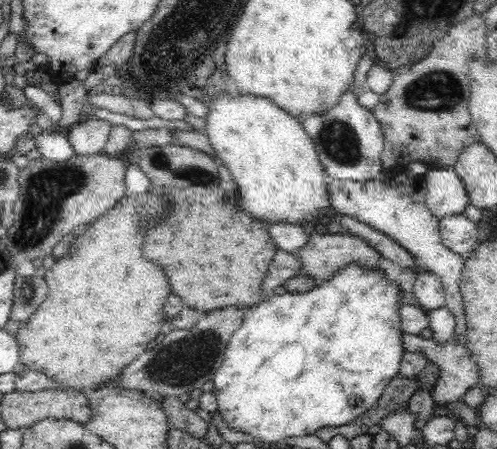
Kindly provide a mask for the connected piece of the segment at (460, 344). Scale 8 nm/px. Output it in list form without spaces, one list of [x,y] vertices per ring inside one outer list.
[[[402,331],[400,334],[400,343],[408,352],[424,352],[427,355],[427,360],[438,364],[440,368],[440,376],[433,384],[429,391],[435,405],[444,406],[450,402],[460,401],[462,395],[470,386],[478,385],[478,369],[476,369],[476,361],[472,361],[472,357],[468,355],[466,349],[466,339],[464,336],[461,338],[452,338],[448,342],[436,345],[432,339],[424,339],[418,335],[408,334]]]

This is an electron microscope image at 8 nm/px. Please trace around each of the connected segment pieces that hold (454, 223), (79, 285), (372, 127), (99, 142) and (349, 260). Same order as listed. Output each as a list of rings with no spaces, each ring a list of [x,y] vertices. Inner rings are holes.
[[[464,214],[440,219],[439,232],[444,247],[458,255],[469,255],[479,242],[477,224]]]
[[[154,189],[142,194],[135,194],[135,196],[128,196],[128,194],[126,194],[95,222],[86,225],[83,234],[78,236],[72,244],[68,255],[56,260],[51,269],[47,270],[44,279],[47,282],[49,293],[47,294],[46,300],[41,304],[40,309],[28,322],[20,323],[16,336],[19,344],[20,363],[25,364],[27,366],[26,368],[30,370],[37,370],[38,372],[47,374],[59,384],[59,388],[73,388],[74,390],[82,392],[84,386],[92,386],[92,388],[94,388],[94,386],[101,386],[100,382],[103,384],[106,380],[116,378],[118,372],[122,370],[122,366],[130,364],[138,354],[142,354],[142,352],[146,350],[146,344],[148,344],[150,340],[154,340],[155,336],[160,334],[160,328],[162,328],[164,322],[168,320],[163,307],[166,299],[170,296],[170,284],[168,284],[168,278],[166,278],[164,270],[142,256],[144,230],[148,225],[156,223],[156,220],[160,220],[160,218],[164,216],[166,204],[170,204],[170,197],[166,198],[163,193],[156,193]]]
[[[346,91],[338,101],[336,106],[333,106],[329,111],[318,115],[310,115],[304,120],[300,121],[301,125],[308,133],[308,136],[313,140],[316,152],[319,154],[320,162],[323,163],[323,166],[326,168],[327,179],[334,180],[334,179],[346,179],[348,181],[368,181],[371,179],[381,179],[383,177],[383,173],[385,172],[383,166],[381,165],[381,152],[384,148],[384,139],[383,134],[380,128],[380,123],[376,120],[376,117],[372,115],[371,111],[362,107],[357,101],[356,95],[354,95],[354,91]]]
[[[85,117],[66,130],[65,136],[74,154],[85,157],[102,153],[112,127],[112,124],[103,119]]]
[[[345,232],[332,235],[310,235],[310,242],[308,242],[302,250],[297,252],[296,255],[301,260],[303,266],[302,272],[306,273],[317,282],[323,283],[324,281],[330,280],[334,274],[348,265],[360,265],[360,267],[384,273],[384,270],[380,267],[382,255],[378,253],[378,250],[368,245],[364,239],[360,239],[355,235]]]

